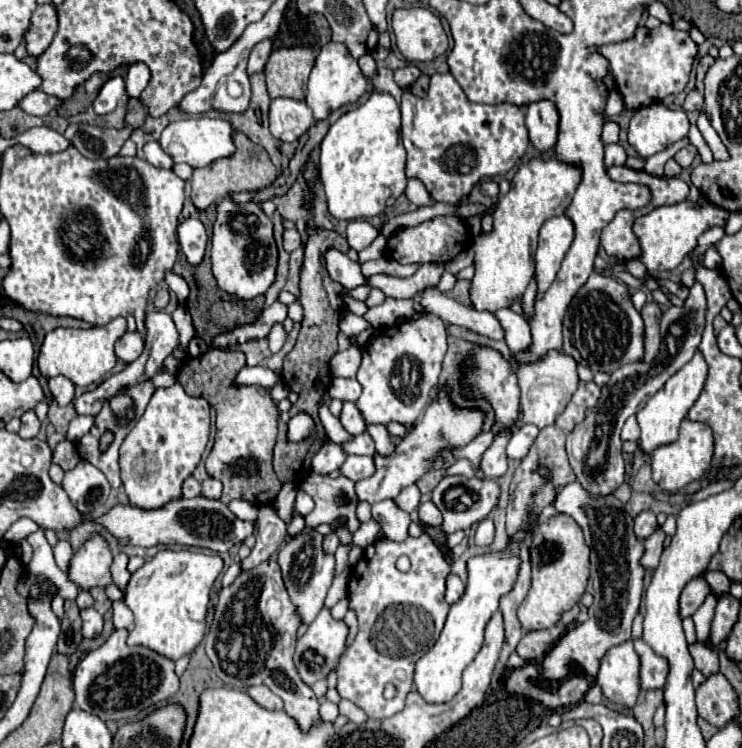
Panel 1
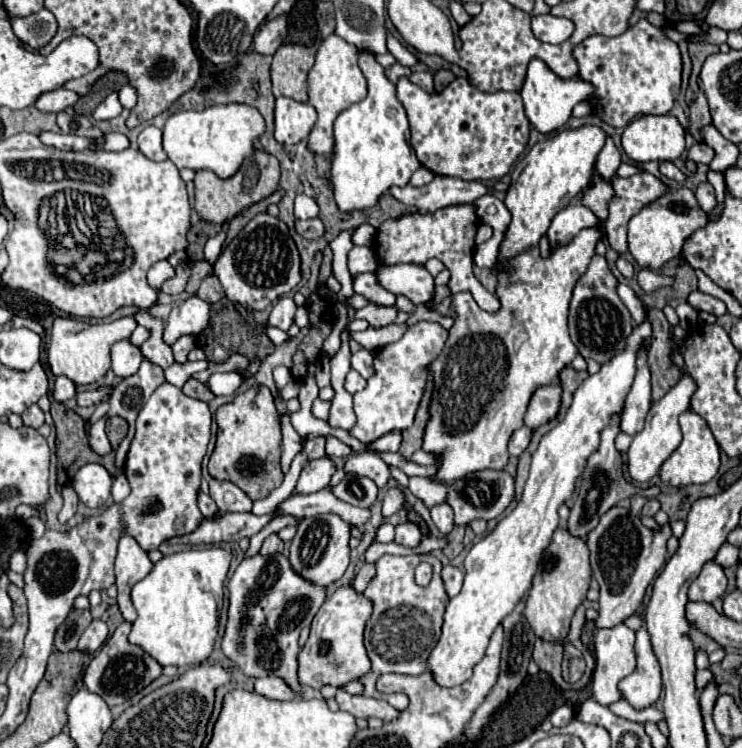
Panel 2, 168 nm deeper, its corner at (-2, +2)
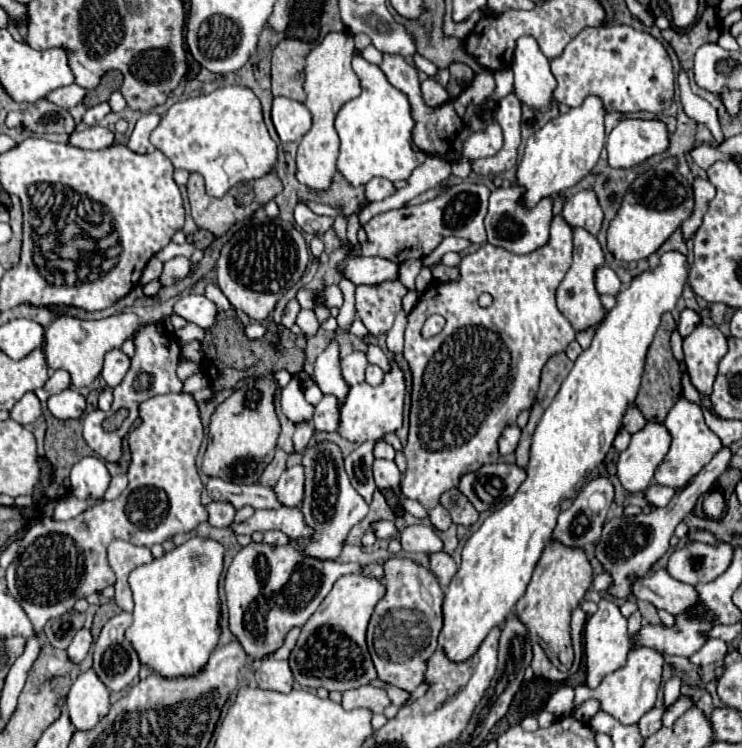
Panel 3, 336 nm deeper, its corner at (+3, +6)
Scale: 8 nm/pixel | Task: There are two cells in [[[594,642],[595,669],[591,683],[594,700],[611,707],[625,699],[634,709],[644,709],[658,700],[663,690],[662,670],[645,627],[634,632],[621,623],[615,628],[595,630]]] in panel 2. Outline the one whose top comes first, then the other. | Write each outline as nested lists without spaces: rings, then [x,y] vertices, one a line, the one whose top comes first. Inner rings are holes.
[[[624,623],[618,624],[615,628],[595,630],[594,635],[594,659],[595,669],[593,672],[591,690],[593,699],[602,706],[611,707],[623,699],[619,690],[619,682],[635,671],[637,659],[635,654],[636,632],[627,627]]]
[[[645,627],[636,632],[635,671],[619,682],[619,690],[634,709],[644,709],[653,705],[662,694],[662,670],[655,657],[650,636]]]

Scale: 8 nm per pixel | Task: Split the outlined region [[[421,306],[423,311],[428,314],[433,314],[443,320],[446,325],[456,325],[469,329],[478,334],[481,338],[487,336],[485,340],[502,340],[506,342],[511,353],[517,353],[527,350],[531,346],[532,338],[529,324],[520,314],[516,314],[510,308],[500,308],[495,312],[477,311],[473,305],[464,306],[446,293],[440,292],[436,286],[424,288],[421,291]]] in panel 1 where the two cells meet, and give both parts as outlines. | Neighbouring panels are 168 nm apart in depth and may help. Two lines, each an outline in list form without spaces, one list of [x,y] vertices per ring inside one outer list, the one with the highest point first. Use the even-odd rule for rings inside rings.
[[[436,286],[421,291],[423,311],[443,320],[446,325],[456,325],[469,329],[485,340],[504,339],[503,328],[492,312],[477,311],[473,305],[464,306],[446,293],[440,292]]]
[[[500,308],[492,312],[503,328],[504,342],[511,353],[527,350],[531,346],[532,338],[529,324],[520,314],[510,308]]]

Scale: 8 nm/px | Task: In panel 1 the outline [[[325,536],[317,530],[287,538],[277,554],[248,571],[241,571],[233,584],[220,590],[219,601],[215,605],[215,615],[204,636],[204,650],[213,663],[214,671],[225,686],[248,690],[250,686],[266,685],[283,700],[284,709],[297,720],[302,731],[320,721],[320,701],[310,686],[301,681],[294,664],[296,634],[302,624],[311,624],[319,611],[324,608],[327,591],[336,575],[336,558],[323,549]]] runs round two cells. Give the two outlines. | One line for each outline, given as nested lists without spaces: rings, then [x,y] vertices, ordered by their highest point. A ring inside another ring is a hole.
[[[309,530],[306,534],[298,534],[293,538],[287,538],[286,543],[280,547],[277,553],[279,567],[282,570],[282,578],[288,590],[290,599],[298,608],[298,615],[302,618],[302,624],[311,624],[319,611],[324,608],[327,591],[336,575],[336,558],[334,554],[327,554],[323,549],[325,536],[317,530]]]
[[[277,554],[272,555],[262,564],[258,564],[257,567],[240,573],[233,584],[220,590],[219,601],[214,607],[213,622],[204,636],[206,655],[213,663],[215,673],[225,686],[248,690],[250,686],[266,685],[283,700],[285,712],[297,720],[298,727],[301,727],[302,731],[309,731],[313,724],[320,721],[320,701],[311,687],[301,681],[294,664],[296,634],[302,625],[302,618],[298,615],[297,606],[289,597]]]

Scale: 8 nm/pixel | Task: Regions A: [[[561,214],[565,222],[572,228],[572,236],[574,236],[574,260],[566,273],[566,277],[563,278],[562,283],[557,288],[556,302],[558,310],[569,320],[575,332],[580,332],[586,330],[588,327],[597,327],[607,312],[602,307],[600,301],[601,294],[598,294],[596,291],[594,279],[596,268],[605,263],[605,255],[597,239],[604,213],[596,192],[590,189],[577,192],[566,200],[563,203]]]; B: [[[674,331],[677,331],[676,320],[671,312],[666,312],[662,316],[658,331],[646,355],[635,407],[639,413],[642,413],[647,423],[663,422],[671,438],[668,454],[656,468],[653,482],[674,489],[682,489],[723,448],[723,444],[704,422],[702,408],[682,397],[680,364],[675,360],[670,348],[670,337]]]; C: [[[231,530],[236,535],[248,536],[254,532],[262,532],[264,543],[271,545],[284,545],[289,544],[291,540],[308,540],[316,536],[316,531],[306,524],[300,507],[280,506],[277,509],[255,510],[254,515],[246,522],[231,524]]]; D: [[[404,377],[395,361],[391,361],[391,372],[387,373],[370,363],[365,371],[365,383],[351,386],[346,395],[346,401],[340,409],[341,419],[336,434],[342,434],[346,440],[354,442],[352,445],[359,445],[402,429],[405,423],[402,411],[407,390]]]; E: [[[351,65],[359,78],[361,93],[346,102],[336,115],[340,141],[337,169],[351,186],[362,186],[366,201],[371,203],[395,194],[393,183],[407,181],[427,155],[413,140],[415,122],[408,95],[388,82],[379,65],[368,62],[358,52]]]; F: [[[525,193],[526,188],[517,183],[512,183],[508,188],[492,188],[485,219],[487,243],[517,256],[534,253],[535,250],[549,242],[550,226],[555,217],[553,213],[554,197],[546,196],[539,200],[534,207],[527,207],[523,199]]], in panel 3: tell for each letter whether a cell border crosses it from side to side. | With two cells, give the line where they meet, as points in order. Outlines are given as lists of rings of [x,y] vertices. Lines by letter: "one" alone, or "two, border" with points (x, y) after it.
A: two, border (571, 227), (581, 226), (596, 235)
B: two, border (681, 397), (671, 406), (663, 421)
C: two, border (262, 532), (268, 529), (279, 529), (290, 540)
D: two, border (385, 373), (378, 385), (365, 383)
E: two, border (392, 183), (385, 177), (374, 176), (362, 186)
F: one

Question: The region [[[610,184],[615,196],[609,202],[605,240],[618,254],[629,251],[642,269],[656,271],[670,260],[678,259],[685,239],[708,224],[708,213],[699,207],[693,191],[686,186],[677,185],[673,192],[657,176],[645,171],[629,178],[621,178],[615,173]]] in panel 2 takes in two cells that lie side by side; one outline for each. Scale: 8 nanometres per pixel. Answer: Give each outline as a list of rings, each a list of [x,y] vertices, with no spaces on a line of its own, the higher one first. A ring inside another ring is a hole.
[[[645,171],[639,174],[636,173],[629,178],[621,178],[621,176],[617,176],[615,173],[610,178],[610,184],[613,185],[615,196],[609,202],[609,215],[605,222],[604,237],[613,251],[622,255],[629,250],[628,223],[631,217],[638,214],[647,204],[654,202],[656,198],[661,198],[661,196],[667,194],[670,187],[661,182],[657,176],[653,176],[653,174]]]
[[[683,185],[675,187],[675,192],[673,189],[667,191],[629,220],[628,251],[642,269],[656,271],[670,260],[678,259],[685,239],[708,224],[708,213],[699,207],[693,191]]]

